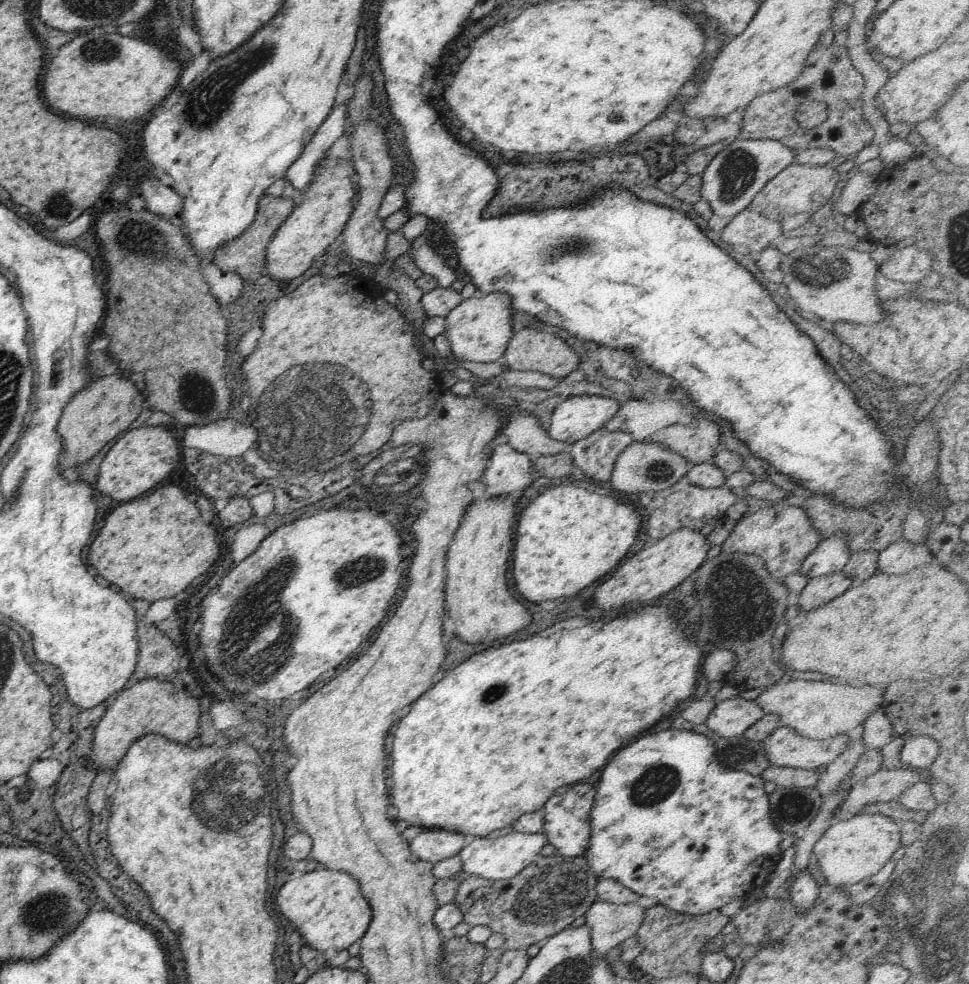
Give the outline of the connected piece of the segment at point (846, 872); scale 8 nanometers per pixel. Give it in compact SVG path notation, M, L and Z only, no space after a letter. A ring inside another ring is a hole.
M858 813L845 821L833 821L812 850L827 884L850 886L876 874L901 846L900 826L901 822L882 814Z

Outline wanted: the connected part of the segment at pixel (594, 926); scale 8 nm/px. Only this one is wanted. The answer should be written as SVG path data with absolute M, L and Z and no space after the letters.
M595 901L585 913L594 957L604 957L621 942L638 934L645 922L646 908L638 902L609 904Z

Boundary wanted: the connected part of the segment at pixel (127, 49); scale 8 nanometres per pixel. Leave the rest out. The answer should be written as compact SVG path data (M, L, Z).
M102 28L80 32L74 40L70 40L66 46L54 54L54 66L52 60L46 62L44 74L42 74L42 94L46 104L62 112L66 116L92 116L92 118L120 118L120 120L136 120L150 112L176 84L178 80L178 62L170 60L166 52L162 52L158 46L144 42L142 38L124 38L120 34L102 34Z

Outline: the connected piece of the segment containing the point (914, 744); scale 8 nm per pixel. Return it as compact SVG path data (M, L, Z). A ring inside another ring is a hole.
M928 735L912 736L904 743L900 750L900 760L904 766L917 768L930 768L932 762L940 752L940 744Z

